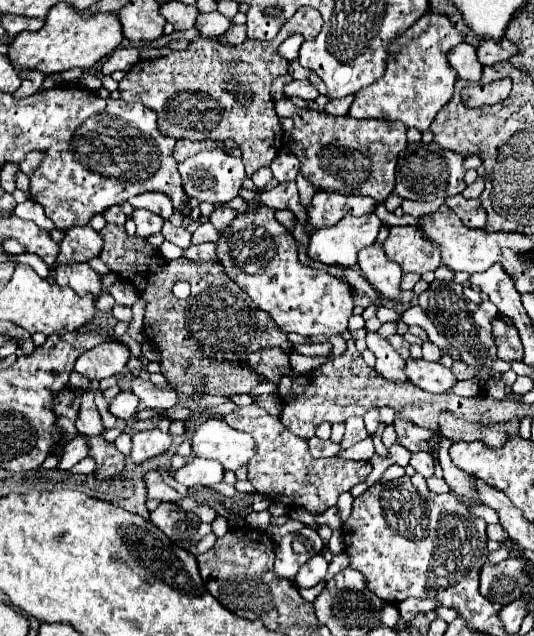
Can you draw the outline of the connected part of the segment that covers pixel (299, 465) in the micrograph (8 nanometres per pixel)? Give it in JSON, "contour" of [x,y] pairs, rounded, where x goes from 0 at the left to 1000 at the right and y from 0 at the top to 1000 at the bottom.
{"contour":[[[464,637],[419,654],[427,668],[476,687],[483,709],[464,725],[464,756],[483,775],[494,775],[506,788],[536,797],[569,797],[581,807],[603,807],[629,794],[640,772],[655,772],[663,763],[685,756],[697,741],[689,725],[644,725],[637,719],[584,722],[569,690],[554,687],[543,675],[532,675],[521,653],[506,653],[483,637]]]}

